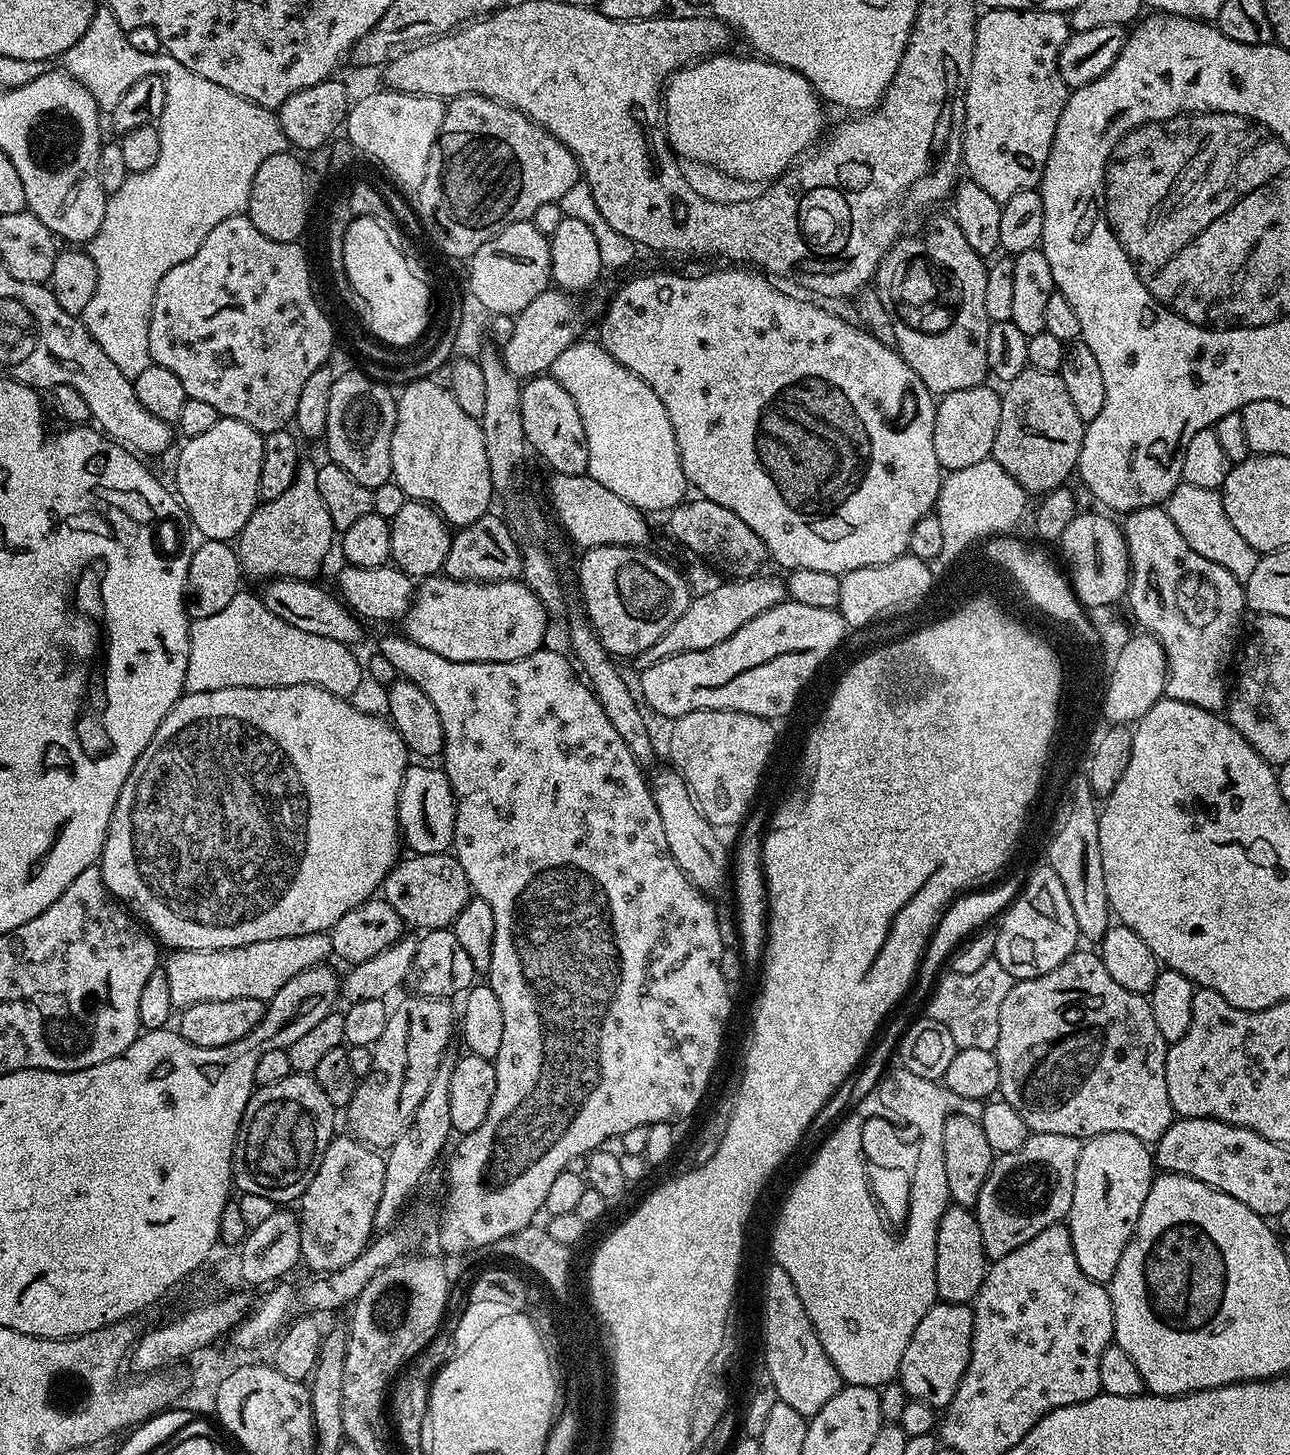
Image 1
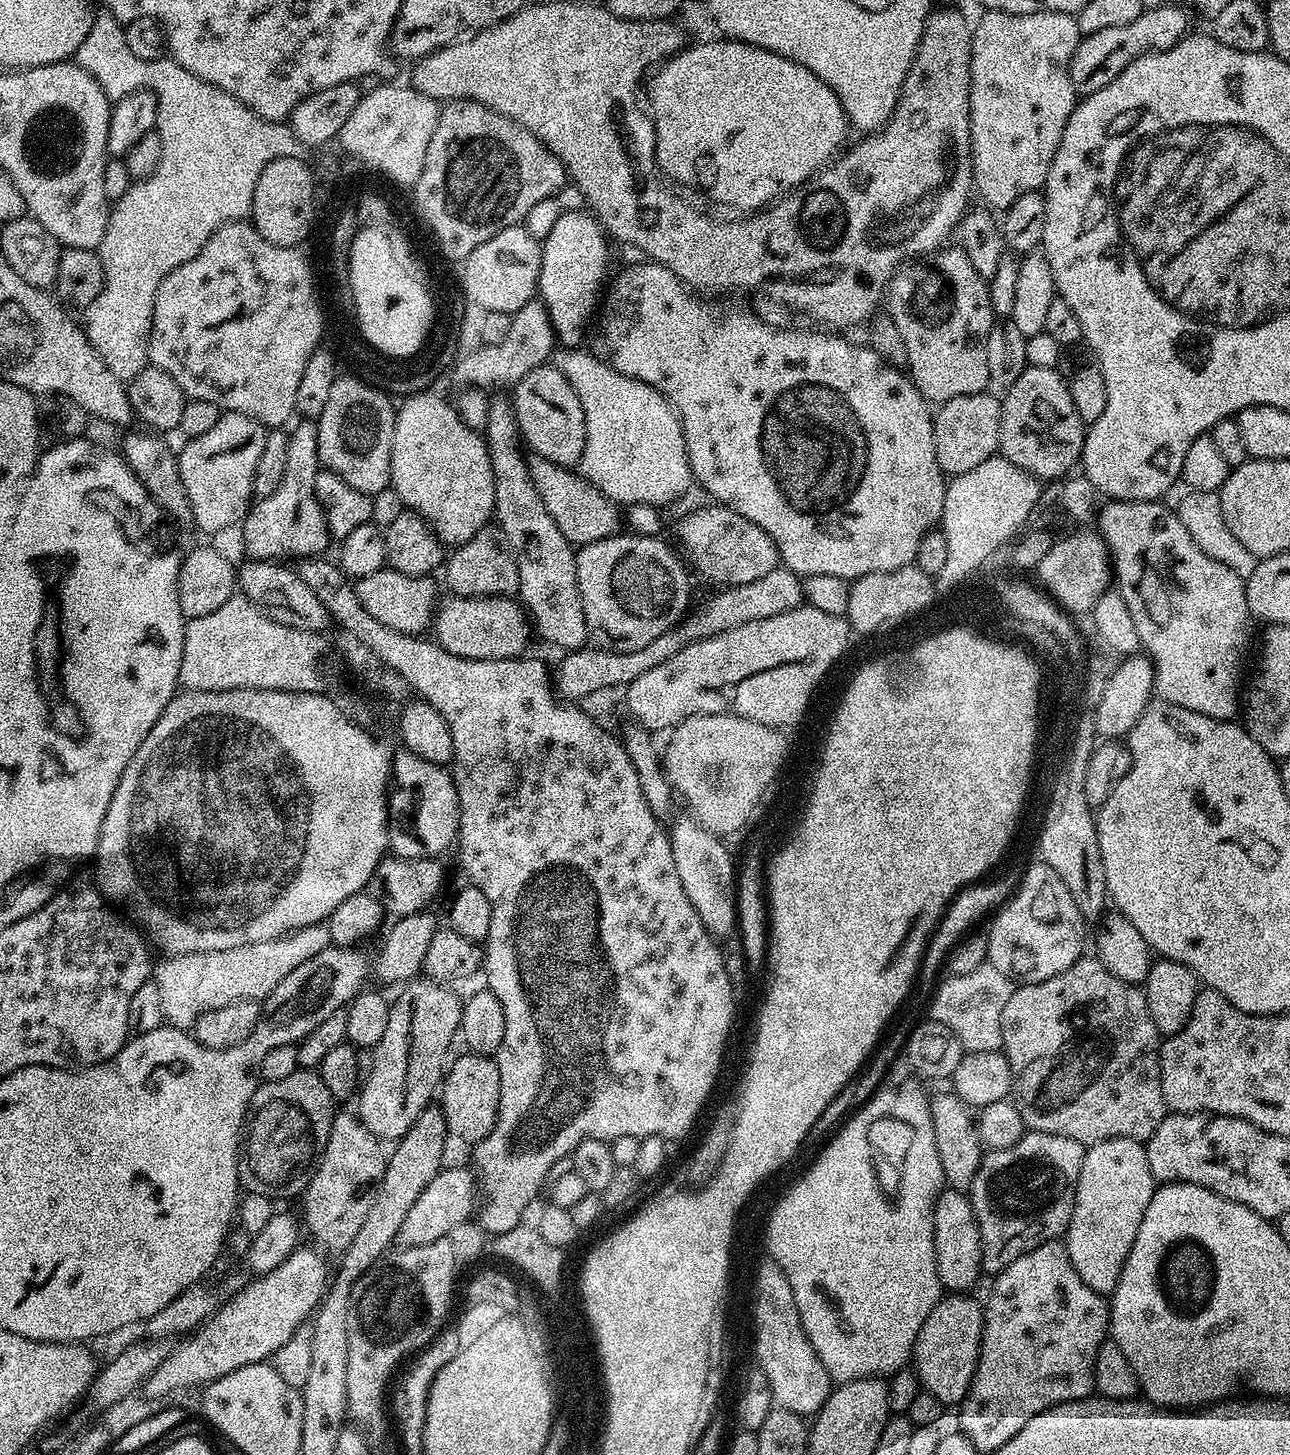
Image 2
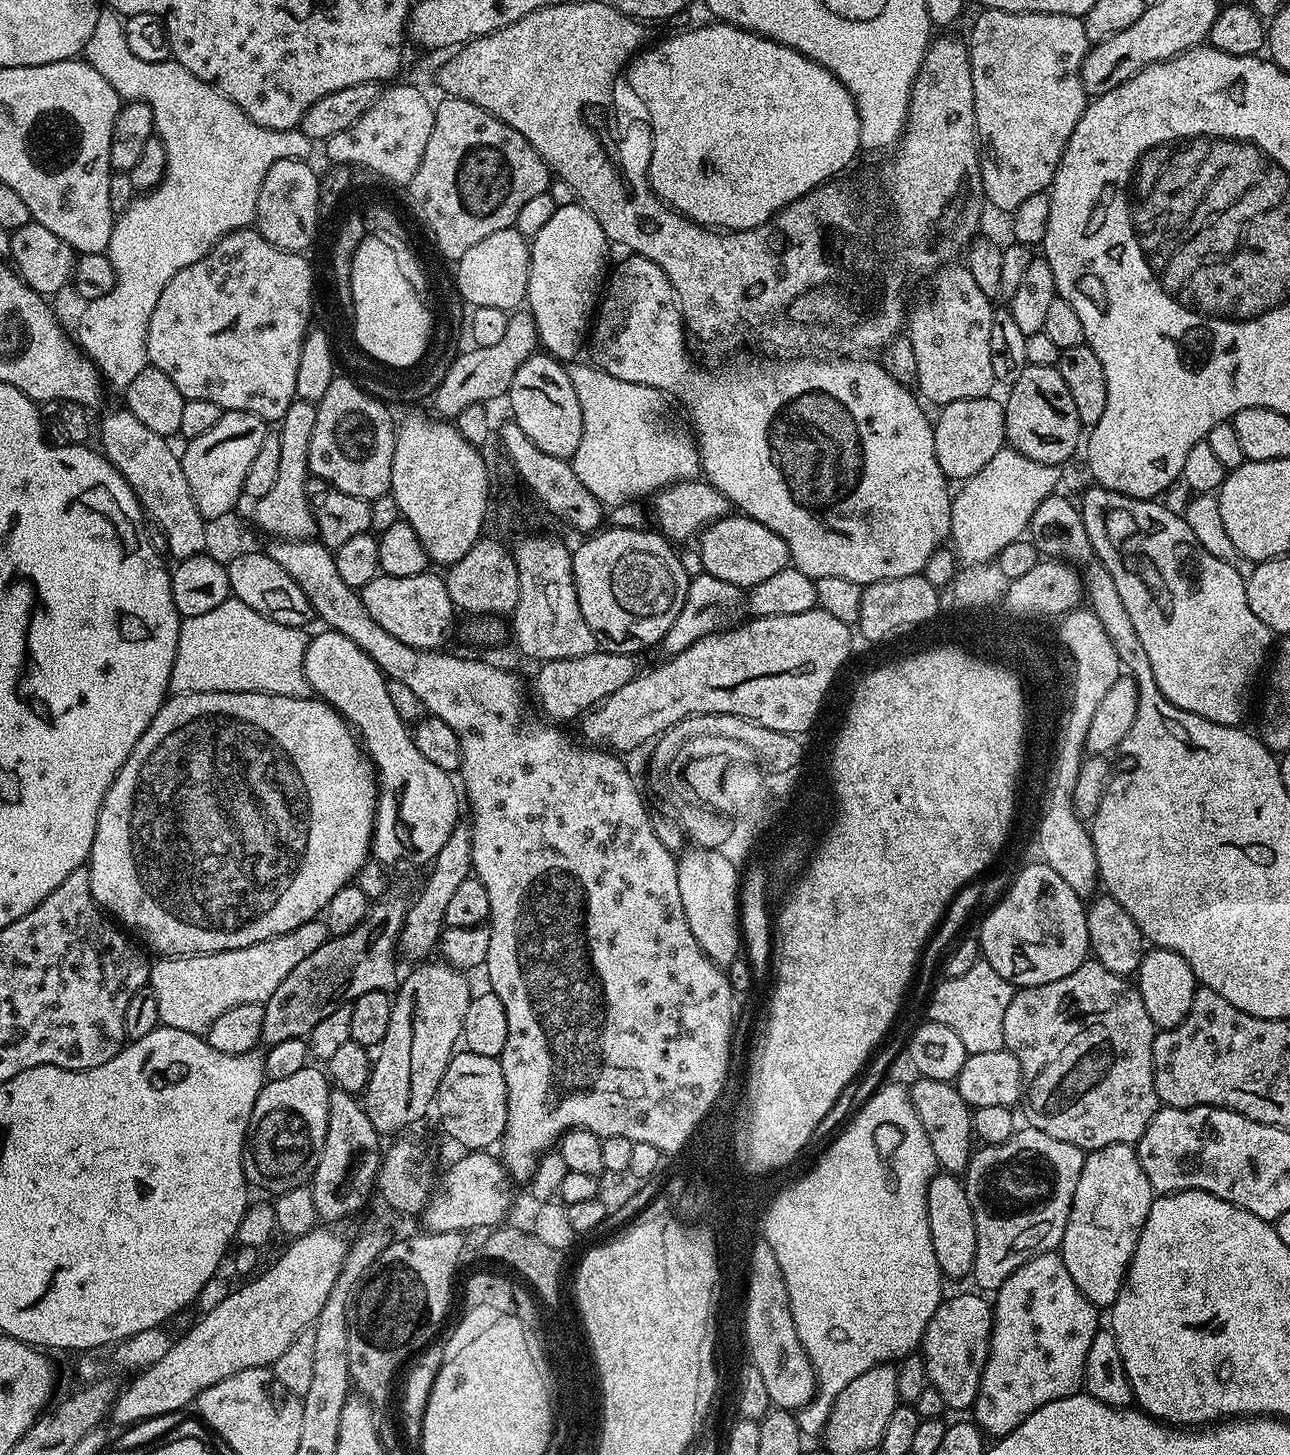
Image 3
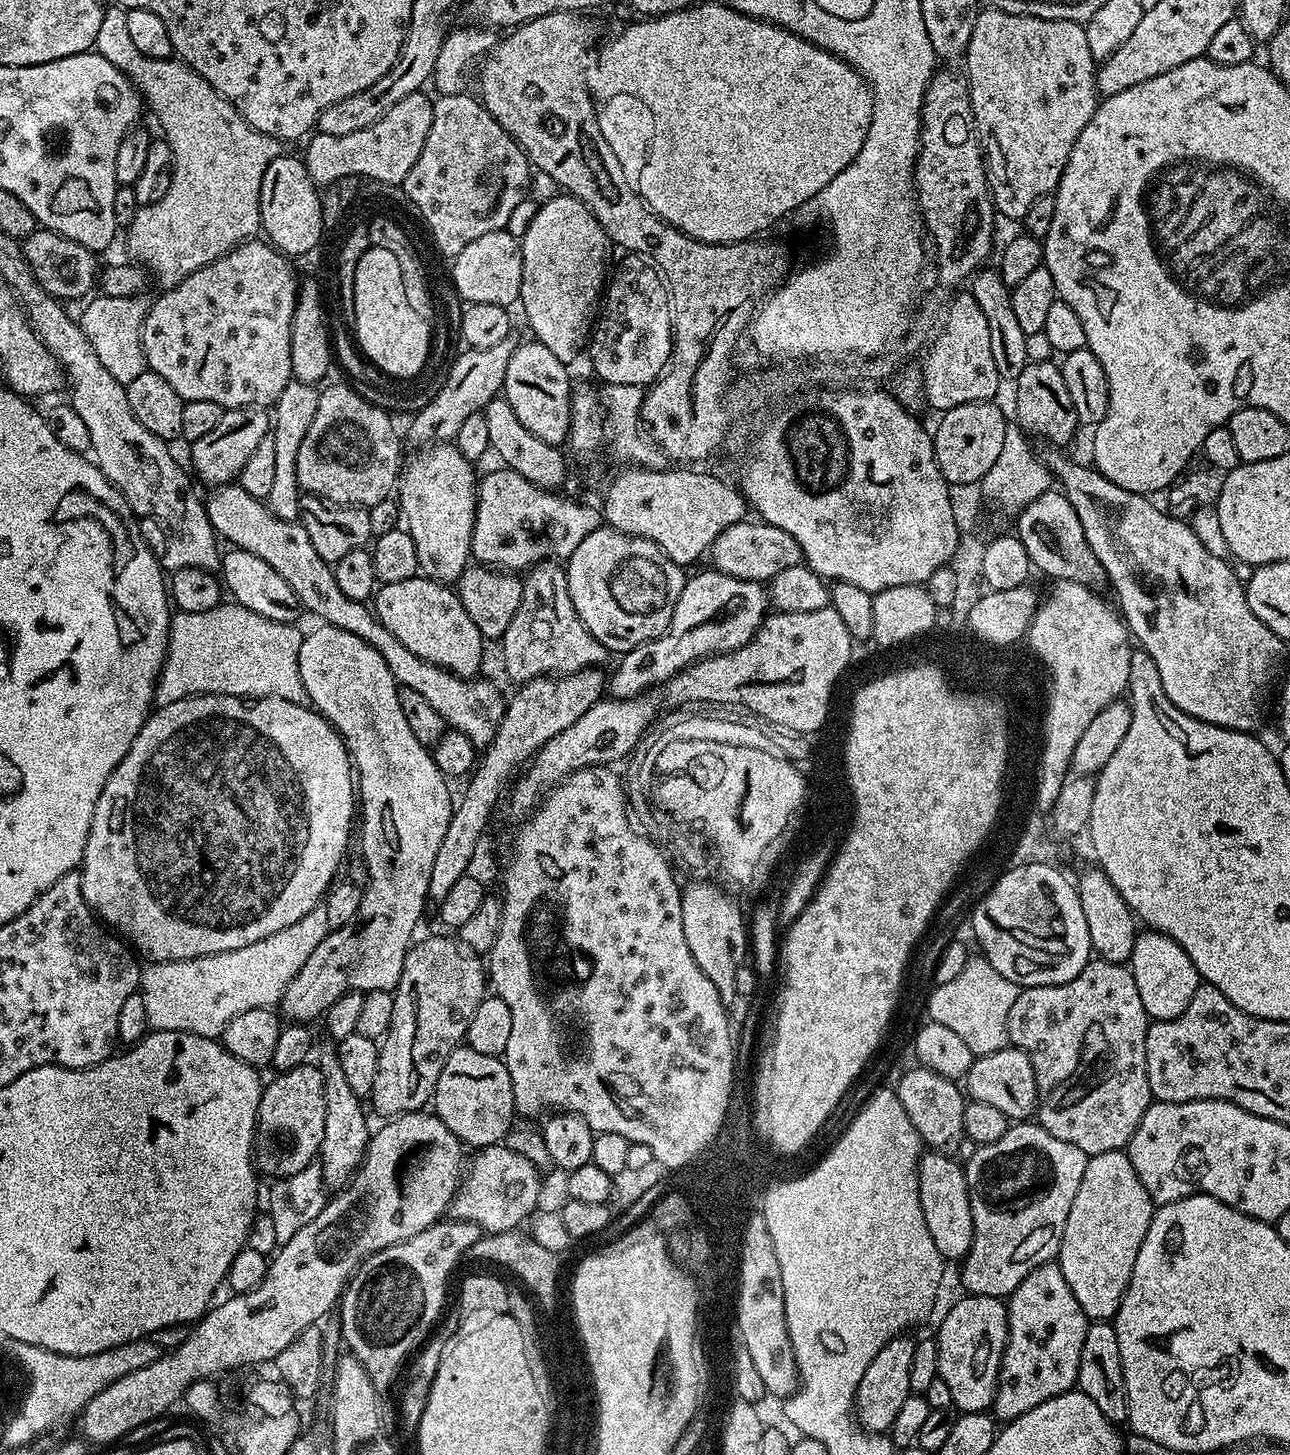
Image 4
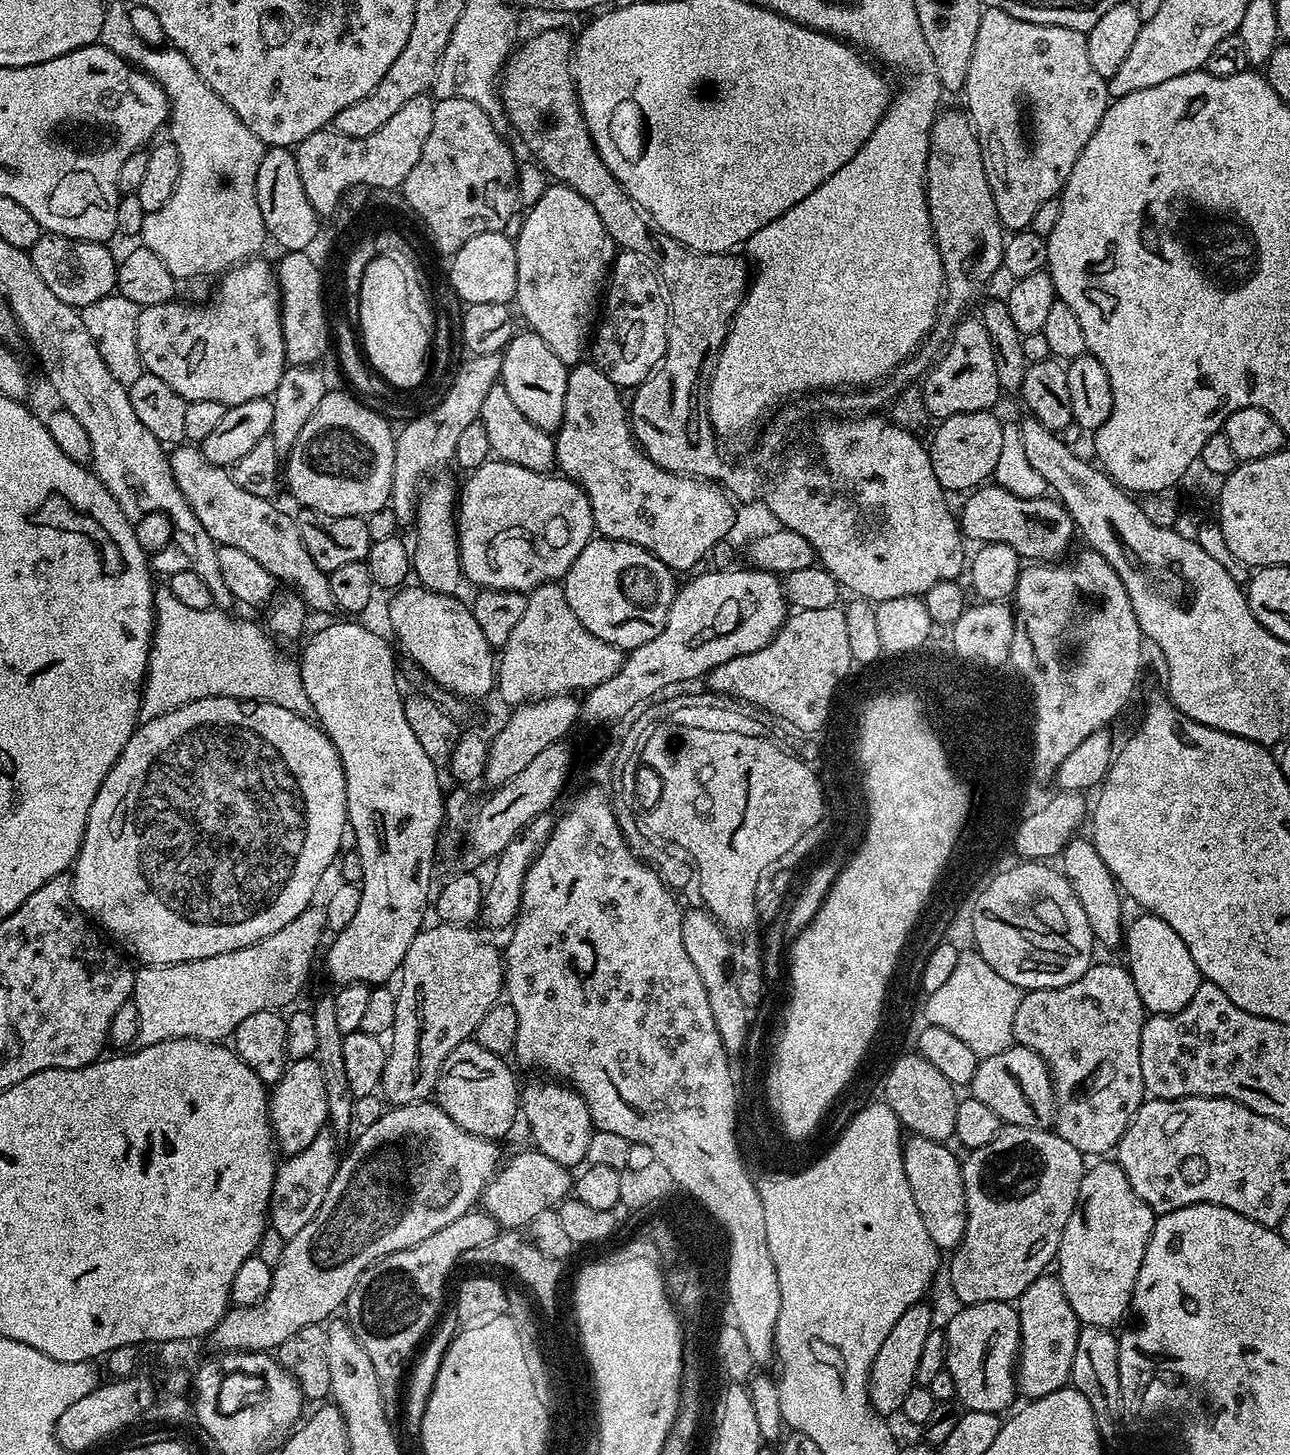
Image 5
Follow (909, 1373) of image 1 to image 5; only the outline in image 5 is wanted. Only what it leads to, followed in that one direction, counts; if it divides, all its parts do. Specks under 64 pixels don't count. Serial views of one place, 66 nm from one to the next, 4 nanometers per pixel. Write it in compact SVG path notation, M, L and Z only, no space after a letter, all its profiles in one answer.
M1006 1300L966 1304L957 1309L944 1332L948 1343L946 1370L954 1378L956 1400L969 1412L1007 1413L1013 1407L1012 1399L1018 1396L1016 1361L1020 1354L1020 1313Z

